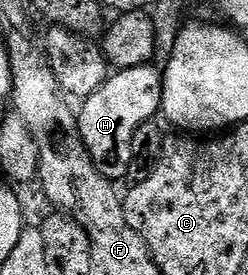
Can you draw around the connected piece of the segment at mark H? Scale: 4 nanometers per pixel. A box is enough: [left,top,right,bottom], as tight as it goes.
[76,63,164,183]

